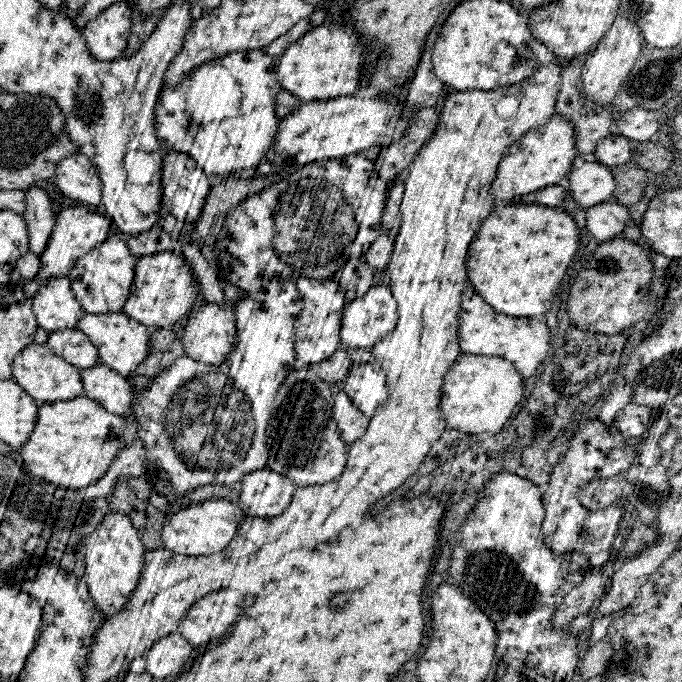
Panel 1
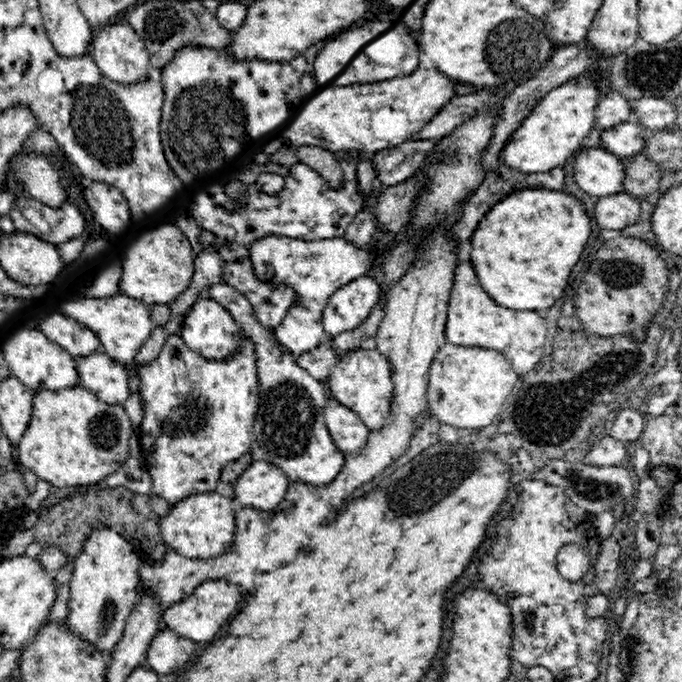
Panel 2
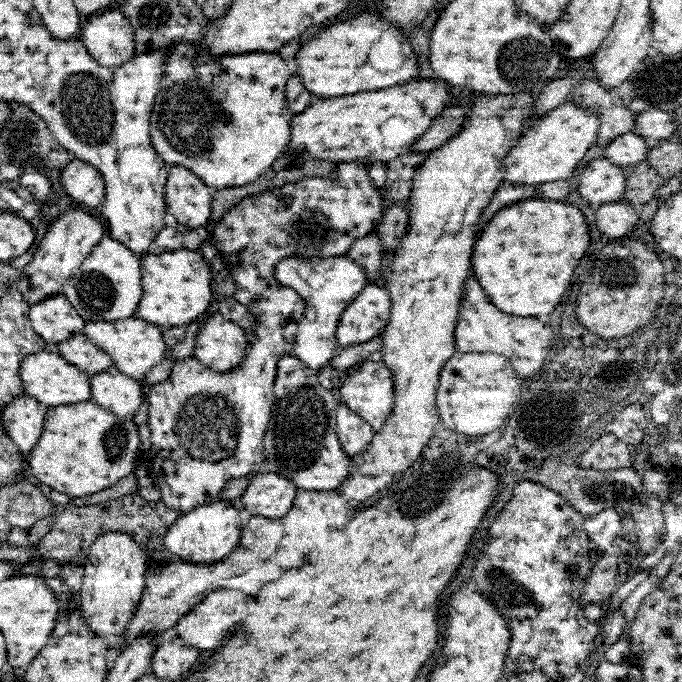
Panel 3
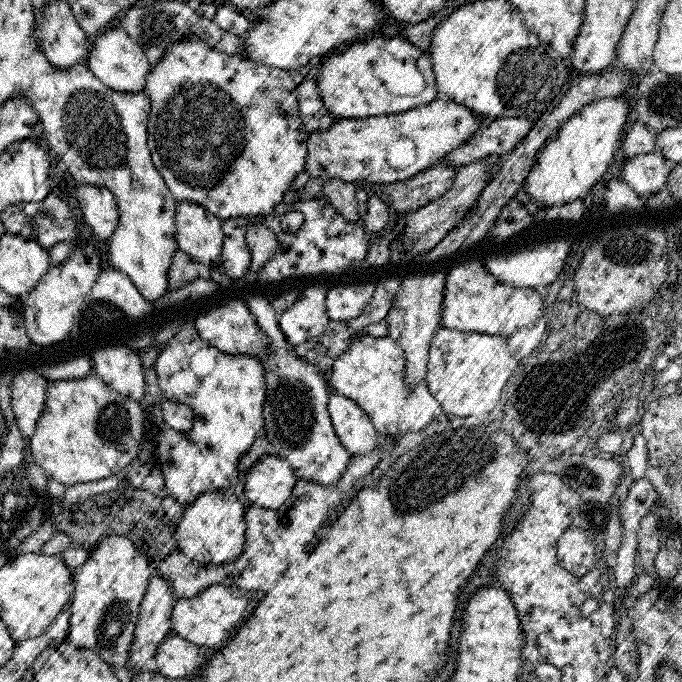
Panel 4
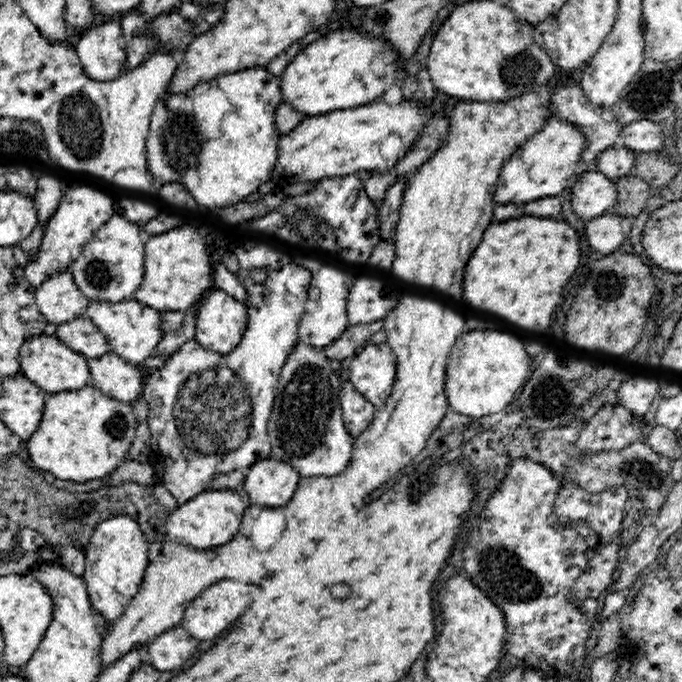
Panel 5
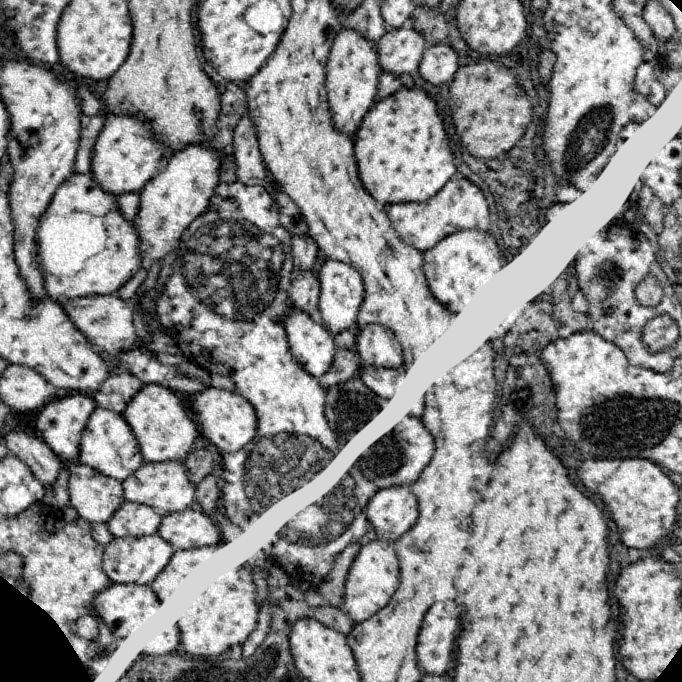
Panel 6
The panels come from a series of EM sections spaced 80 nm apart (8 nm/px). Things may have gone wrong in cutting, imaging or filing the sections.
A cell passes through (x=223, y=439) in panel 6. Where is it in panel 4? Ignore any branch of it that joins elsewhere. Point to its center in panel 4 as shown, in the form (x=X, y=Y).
(x=224, y=322)

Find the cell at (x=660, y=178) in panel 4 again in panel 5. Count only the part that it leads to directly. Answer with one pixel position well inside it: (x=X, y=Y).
(x=616, y=163)

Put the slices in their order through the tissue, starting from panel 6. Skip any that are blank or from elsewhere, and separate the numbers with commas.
6, 1, 5, 3, 2, 4

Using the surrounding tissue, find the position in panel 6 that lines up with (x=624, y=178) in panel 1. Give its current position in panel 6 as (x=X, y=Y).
(x=427, y=18)

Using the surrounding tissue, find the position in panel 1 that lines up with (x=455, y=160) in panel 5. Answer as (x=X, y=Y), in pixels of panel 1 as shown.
(x=459, y=147)

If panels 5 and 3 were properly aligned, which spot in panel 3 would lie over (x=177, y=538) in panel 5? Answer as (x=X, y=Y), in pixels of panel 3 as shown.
(x=174, y=548)

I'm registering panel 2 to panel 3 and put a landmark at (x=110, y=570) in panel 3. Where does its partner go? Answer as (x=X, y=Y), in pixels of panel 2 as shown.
(x=100, y=559)

